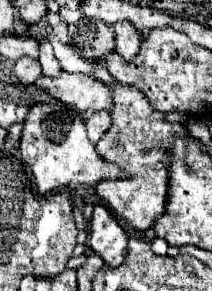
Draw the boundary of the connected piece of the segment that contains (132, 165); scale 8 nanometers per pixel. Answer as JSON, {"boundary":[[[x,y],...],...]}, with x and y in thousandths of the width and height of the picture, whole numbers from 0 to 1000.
{"boundary":[[[528,282],[500,289],[538,330],[528,440],[453,495],[453,522],[623,605],[594,619],[500,619],[453,639],[462,674],[547,722],[594,763],[651,790],[698,790],[726,777],[736,749],[783,729],[792,667],[792,577],[802,577],[802,509],[830,467],[877,467],[868,426],[792,419],[774,385],[717,378],[689,330],[623,289]]]}

